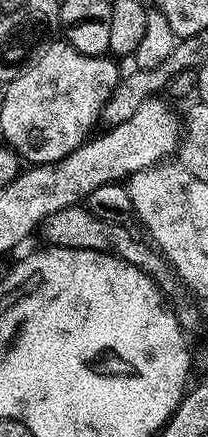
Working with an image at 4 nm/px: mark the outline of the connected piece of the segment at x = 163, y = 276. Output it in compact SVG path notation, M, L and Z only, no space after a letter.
M73 205L64 208L63 210L55 211L53 214L49 215L47 219L41 221L39 236L42 236L42 238L45 239L44 243L46 245L55 248L70 248L71 250L99 250L100 252L106 252L112 256L123 258L123 262L131 262L139 270L146 272L146 274L157 283L157 287L161 289L162 293L169 294L169 291L173 288L175 280L173 270L162 258L158 249L150 246L144 239L141 241L140 238L132 232L133 230L134 229L128 225L107 222L106 219L96 218L96 216L91 215L91 213L82 205Z

